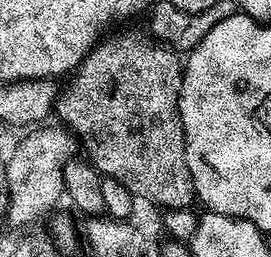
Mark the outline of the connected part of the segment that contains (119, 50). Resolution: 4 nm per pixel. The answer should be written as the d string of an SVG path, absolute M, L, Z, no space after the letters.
M140 33L107 37L82 61L88 81L72 81L68 90L57 96L55 116L60 116L59 124L78 139L83 152L88 152L87 160L100 174L118 179L141 202L160 205L161 210L187 209L197 195L190 167L186 167L180 118L181 54Z

